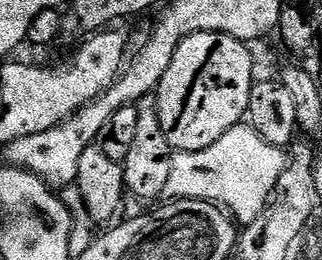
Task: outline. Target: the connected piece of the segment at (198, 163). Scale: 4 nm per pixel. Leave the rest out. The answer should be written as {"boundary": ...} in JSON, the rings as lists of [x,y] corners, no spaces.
{"boundary":[[[238,131],[236,135],[224,136],[219,142],[215,142],[198,152],[177,152],[171,162],[171,178],[167,178],[165,196],[202,200],[208,204],[215,204],[230,213],[234,221],[241,226],[255,222],[255,218],[259,218],[259,214],[263,214],[263,210],[269,205],[273,187],[279,182],[285,169],[287,152],[285,148],[276,148],[274,144],[267,142],[258,132],[244,131]]]}

